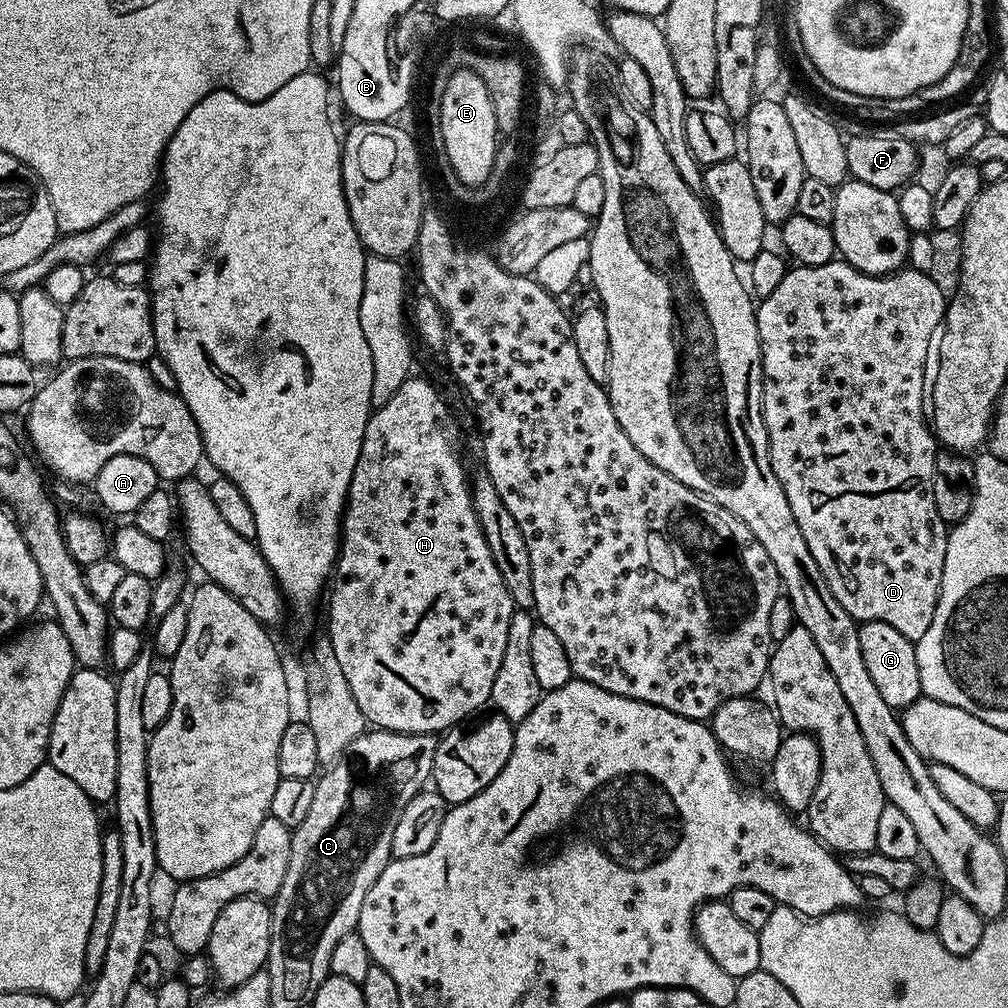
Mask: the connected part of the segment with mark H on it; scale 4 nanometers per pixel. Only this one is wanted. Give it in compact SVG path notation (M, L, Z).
M412 374L412 375L409 375L409 377L408 377L408 379L407 379L407 380L404 380L404 381L403 381L403 382L402 382L402 386L398 386L398 390L397 390L397 391L396 391L396 392L395 392L395 393L394 393L394 394L393 394L393 395L392 395L392 397L391 397L391 398L390 398L390 402L386 402L386 403L385 403L385 404L384 404L384 405L383 405L383 406L381 406L381 407L380 407L380 408L378 408L378 409L375 409L375 411L373 411L373 413L372 413L372 415L371 415L371 416L369 416L369 417L368 417L368 421L367 421L367 422L366 422L366 434L365 434L365 435L364 435L364 437L363 437L363 438L362 438L362 450L361 450L361 451L360 451L360 453L359 453L359 454L358 454L358 462L357 462L357 463L356 463L356 465L355 465L355 466L354 466L354 474L353 474L353 475L352 475L352 477L351 477L351 478L350 478L350 490L349 490L349 491L348 491L348 502L347 502L347 504L345 504L345 506L344 506L344 515L343 515L343 517L342 517L342 523L341 523L341 525L340 525L340 550L339 550L339 552L337 552L337 554L336 554L336 567L335 567L335 568L333 568L333 569L332 569L332 575L331 575L331 577L330 577L330 587L329 587L329 588L328 588L328 589L327 589L327 592L326 592L326 600L327 600L327 596L328 596L328 625L326 625L326 631L327 631L327 634L328 634L328 636L329 636L329 638L330 638L330 640L331 640L331 642L332 642L332 643L333 643L333 646L334 646L334 655L335 655L335 657L337 657L337 658L338 658L338 663L339 663L339 665L340 665L340 666L342 666L342 671L343 671L343 673L344 673L344 674L345 674L345 676L346 676L346 682L348 682L348 683L349 683L349 686L350 686L350 691L351 691L351 693L352 693L352 694L354 694L354 699L355 699L355 701L356 701L356 702L358 702L358 707L359 707L359 709L360 709L360 710L362 710L362 714L364 714L364 715L365 715L365 718L366 718L366 720L367 720L367 723L368 723L368 724L369 724L369 725L371 725L371 727L372 727L372 728L373 728L373 729L376 729L376 730L383 730L383 731L385 731L385 732L430 732L430 733L433 733L433 734L440 734L440 733L443 733L443 732L444 732L444 731L445 731L445 730L448 730L448 729L451 729L451 728L452 728L452 727L453 727L453 726L456 726L456 725L459 725L459 724L456 724L456 723L458 723L458 722L459 722L459 720L464 720L464 719L466 719L466 718L467 718L467 716L468 716L468 715L470 715L470 714L471 714L471 712L476 712L476 711L478 711L478 710L479 710L479 708L480 708L480 707L482 707L482 706L483 706L483 704L485 704L485 705L487 705L487 704L488 704L488 703L489 703L489 701L491 701L491 699L492 699L492 691L493 691L493 690L494 690L494 677L495 677L495 676L497 676L497 675L498 675L498 666L502 666L502 654L506 654L506 634L510 634L510 618L511 618L511 617L512 617L512 614L513 614L513 611L514 611L514 605L513 605L513 603L512 603L512 599L511 599L511 598L510 598L510 590L506 590L506 582L502 582L502 574L498 574L498 566L494 566L494 558L493 558L493 557L492 557L492 555L491 555L491 554L490 554L490 546L486 546L486 538L485 538L485 537L484 537L484 535L483 535L483 534L482 534L482 526L481 526L481 525L480 525L480 523L479 523L479 522L478 522L478 514L477 514L477 513L476 513L476 511L475 511L475 510L474 510L474 506L473 506L473 505L472 505L472 489L471 489L471 487L470 487L470 476L467 476L467 474L466 474L466 473L464 473L464 464L463 464L463 462L462 462L462 461L460 461L460 452L459 452L459 450L458 450L458 449L456 449L456 432L455 432L455 428L456 428L456 424L455 424L455 422L454 422L454 421L452 421L452 412L451 412L451 410L450 410L450 409L448 409L448 404L447 404L447 402L446 402L446 401L444 401L444 396L443 396L443 394L442 394L442 393L440 393L440 392L439 392L439 390L438 390L438 389L436 389L436 388L435 388L435 386L434 386L434 385L432 385L432 384L431 384L431 382L430 382L430 381L428 381L428 380L423 380L423 378L422 378L422 377L420 377L420 376L416 376L416 374Z

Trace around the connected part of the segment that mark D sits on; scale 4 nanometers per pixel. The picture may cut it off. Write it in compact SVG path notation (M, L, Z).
M837 258L822 266L793 267L784 275L774 294L759 301L756 310L760 370L764 381L760 408L764 412L764 425L768 431L768 453L774 474L778 482L782 482L784 493L790 502L790 510L794 510L794 518L798 518L802 538L806 538L806 546L810 546L810 554L814 554L814 562L818 562L822 578L826 578L826 586L830 586L834 598L838 598L838 602L846 606L853 620L886 622L886 626L894 626L898 634L913 642L920 640L922 634L930 630L930 622L934 622L934 610L938 606L942 586L942 570L946 566L946 546L950 531L949 525L945 524L934 506L932 475L938 442L933 436L933 429L926 421L926 381L930 376L928 355L931 352L933 355L934 339L945 321L946 309L946 292L944 296L934 277L935 275L907 266L888 276L871 276Z

